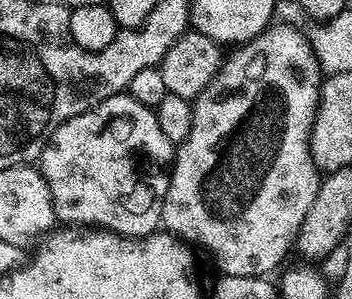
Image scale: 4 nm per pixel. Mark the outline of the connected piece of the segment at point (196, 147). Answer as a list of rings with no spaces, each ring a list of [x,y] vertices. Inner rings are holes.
[[[269,24],[267,29],[253,41],[246,41],[243,45],[231,50],[232,58],[225,60],[217,70],[212,82],[203,89],[191,102],[192,122],[190,133],[184,141],[175,146],[174,156],[168,174],[168,190],[162,201],[162,215],[160,225],[167,232],[177,235],[186,243],[204,244],[212,252],[219,271],[225,277],[262,277],[272,275],[272,272],[284,261],[284,256],[293,252],[296,236],[302,227],[302,219],[306,219],[306,211],[314,204],[314,195],[318,195],[318,187],[322,174],[316,168],[312,158],[312,124],[316,118],[316,109],[320,106],[320,87],[322,84],[322,70],[316,52],[312,50],[311,40],[300,29],[292,25]]]

